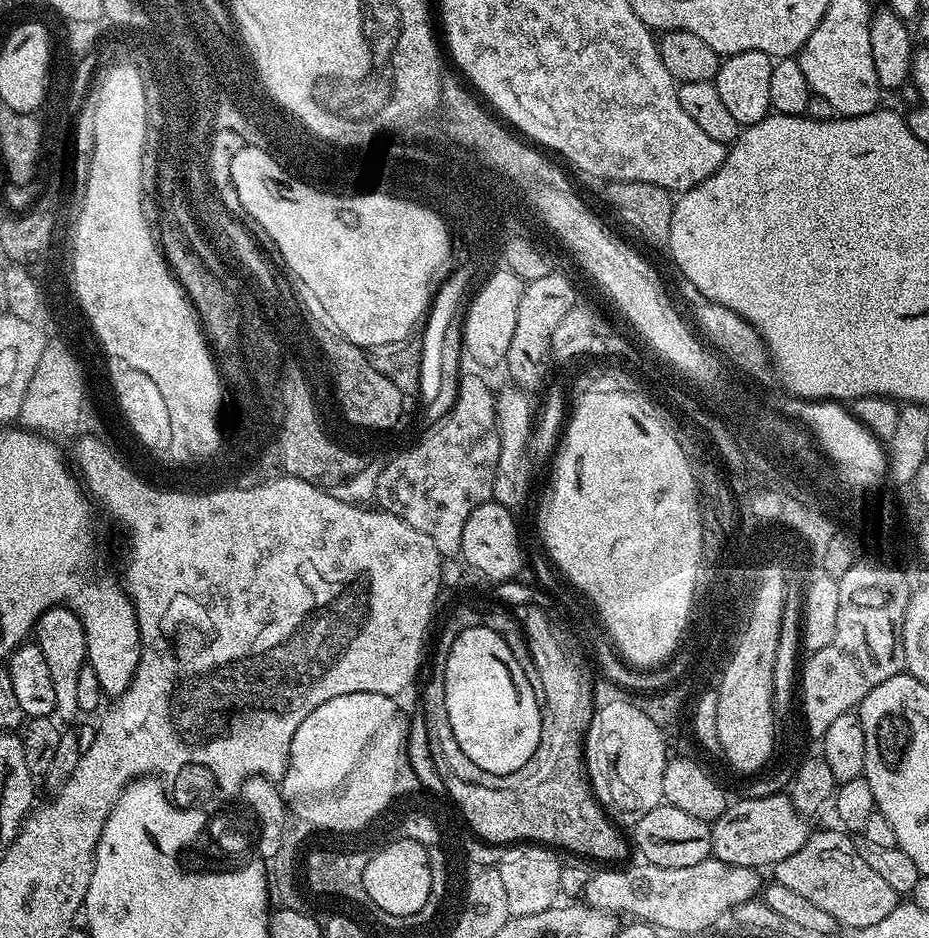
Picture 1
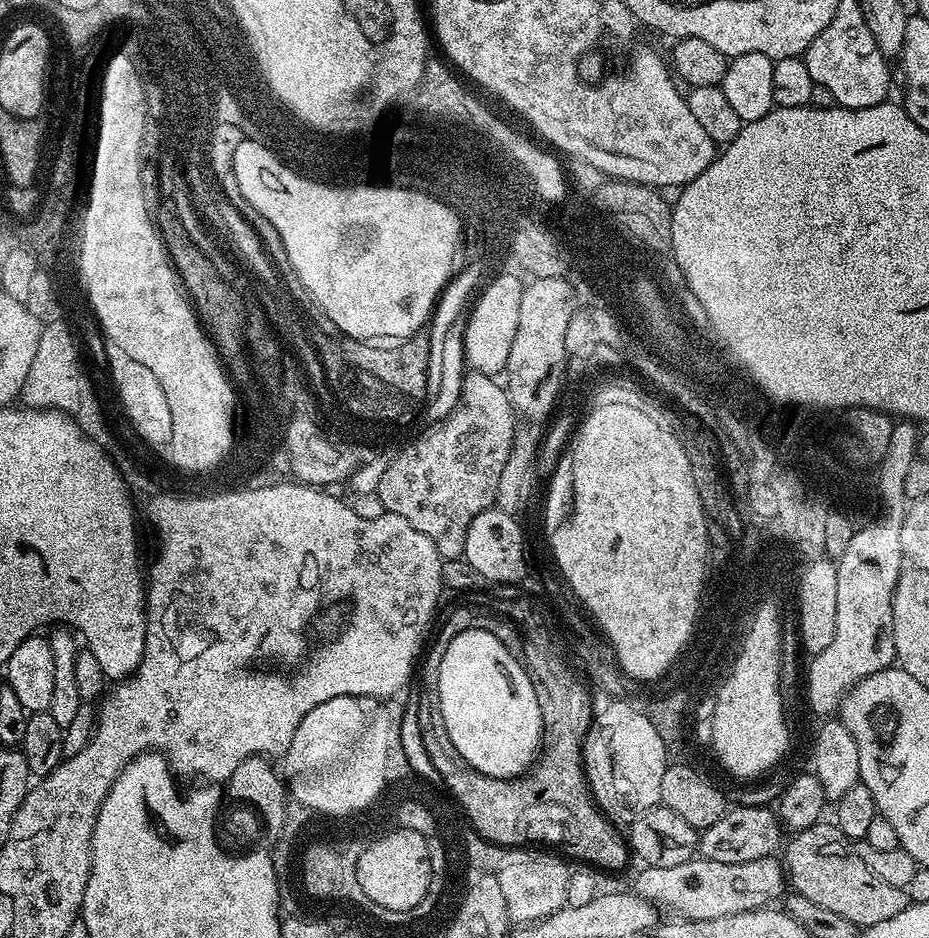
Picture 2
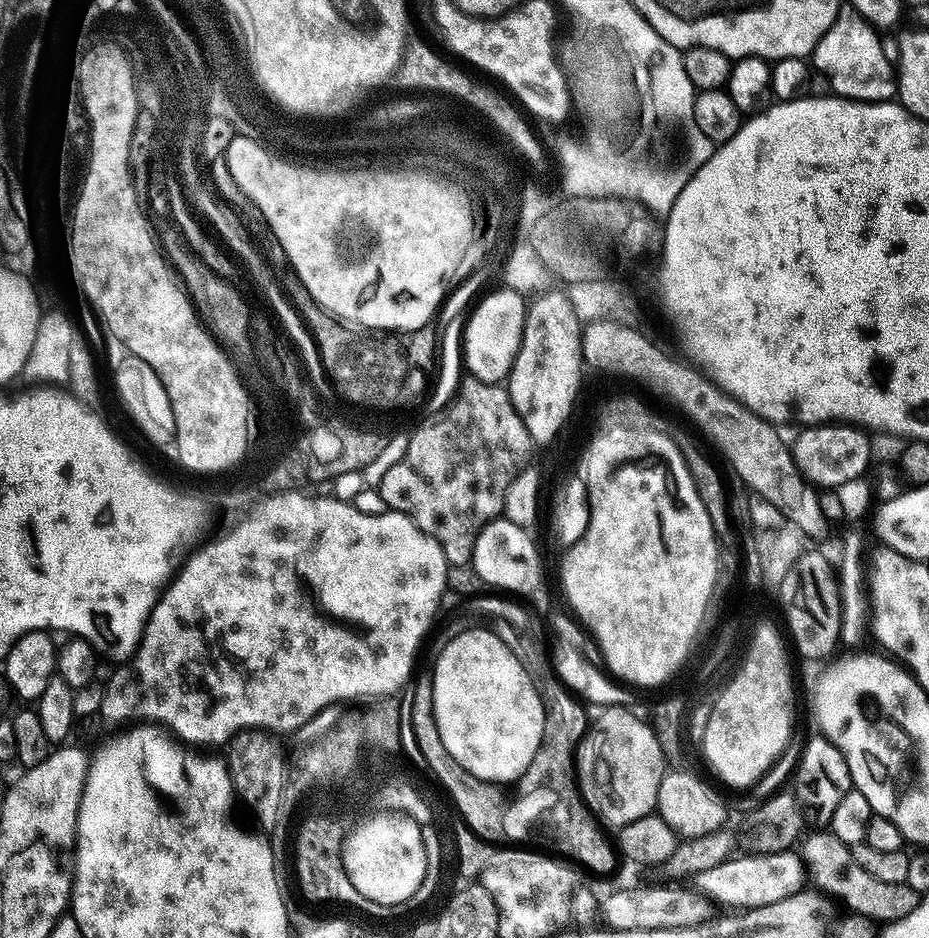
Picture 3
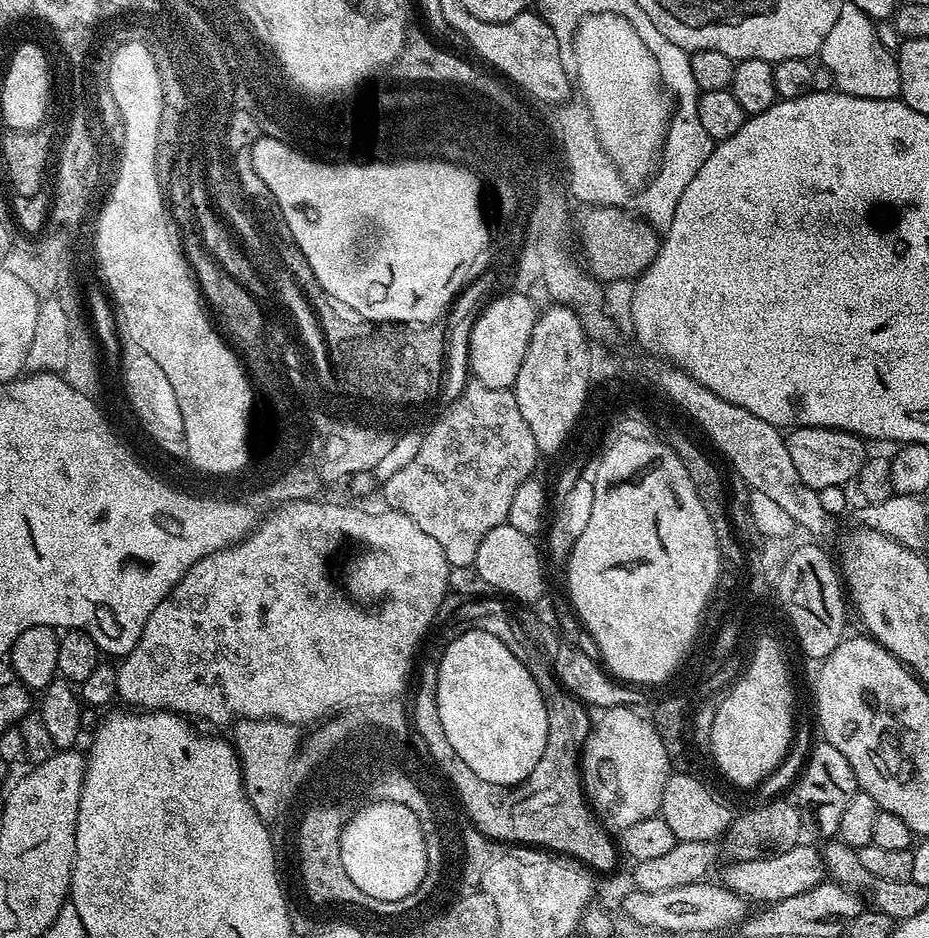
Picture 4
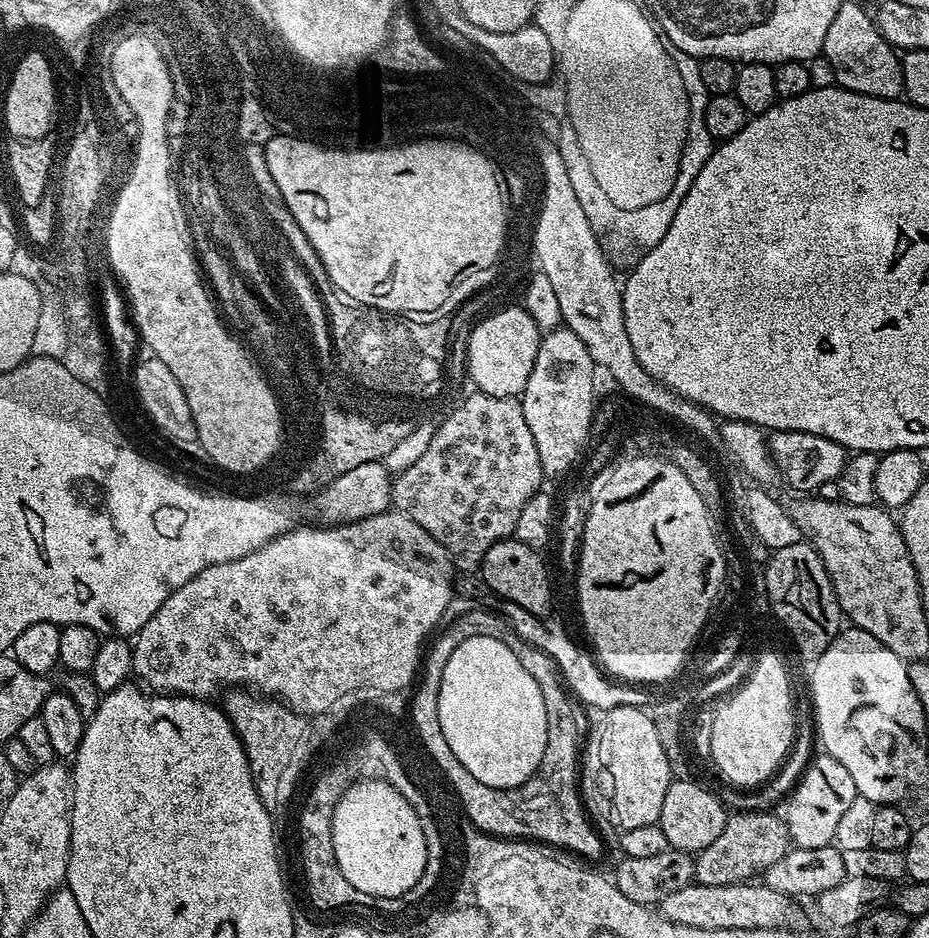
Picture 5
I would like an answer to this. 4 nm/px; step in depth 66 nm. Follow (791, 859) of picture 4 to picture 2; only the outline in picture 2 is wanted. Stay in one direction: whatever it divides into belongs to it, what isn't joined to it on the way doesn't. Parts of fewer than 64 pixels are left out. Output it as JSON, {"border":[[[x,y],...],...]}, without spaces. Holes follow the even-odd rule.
{"border":[[[775,855],[767,856],[766,858],[758,858],[754,862],[710,862],[709,860],[705,860],[703,858],[693,858],[688,861],[682,862],[681,865],[678,866],[669,866],[669,867],[641,867],[641,872],[636,876],[636,885],[634,885],[634,891],[637,896],[641,896],[643,900],[649,900],[653,906],[657,909],[663,910],[665,908],[666,911],[672,912],[673,917],[683,918],[685,920],[705,920],[706,918],[726,918],[726,914],[742,914],[746,910],[754,910],[755,908],[762,908],[773,903],[772,900],[776,895],[779,897],[781,893],[785,891],[783,888],[786,888],[786,869],[781,863],[779,859]]]}

